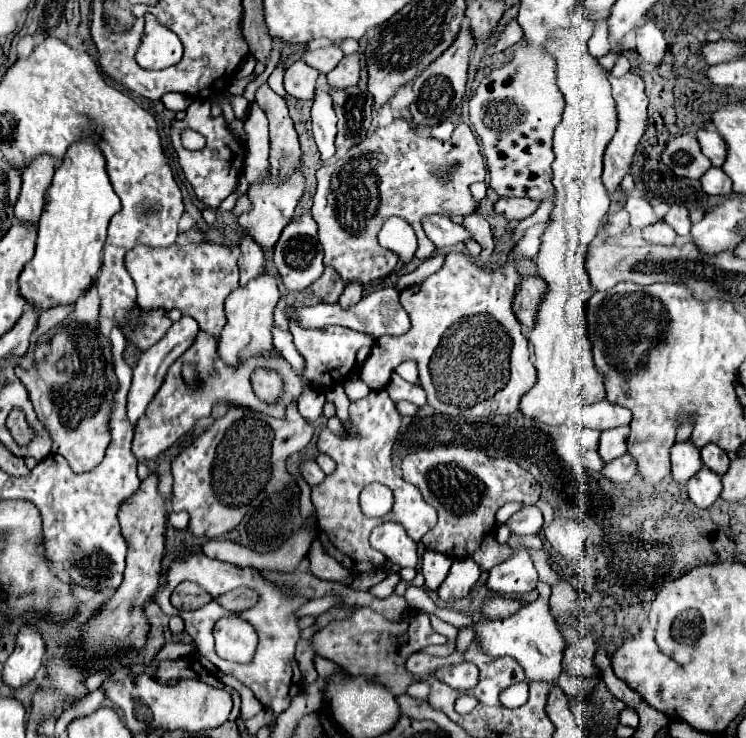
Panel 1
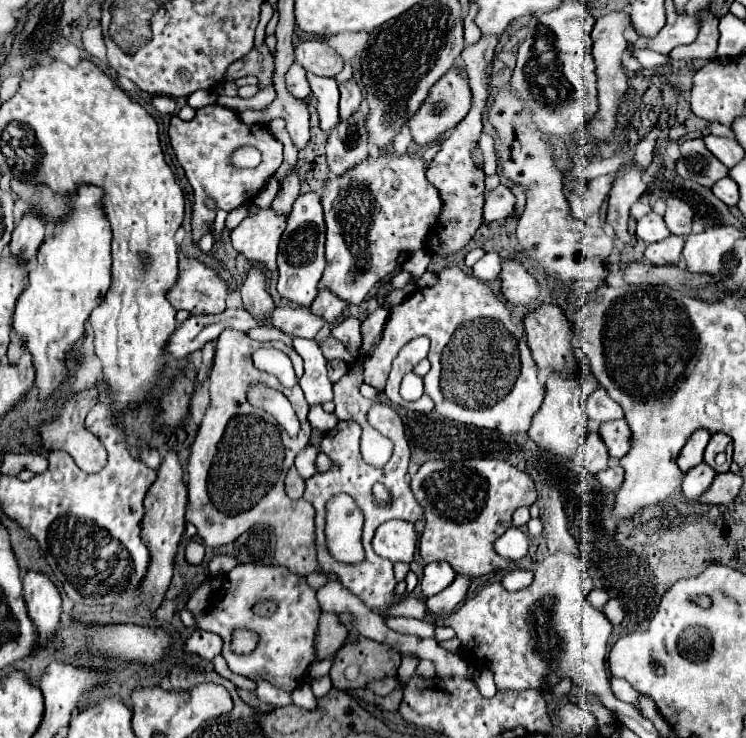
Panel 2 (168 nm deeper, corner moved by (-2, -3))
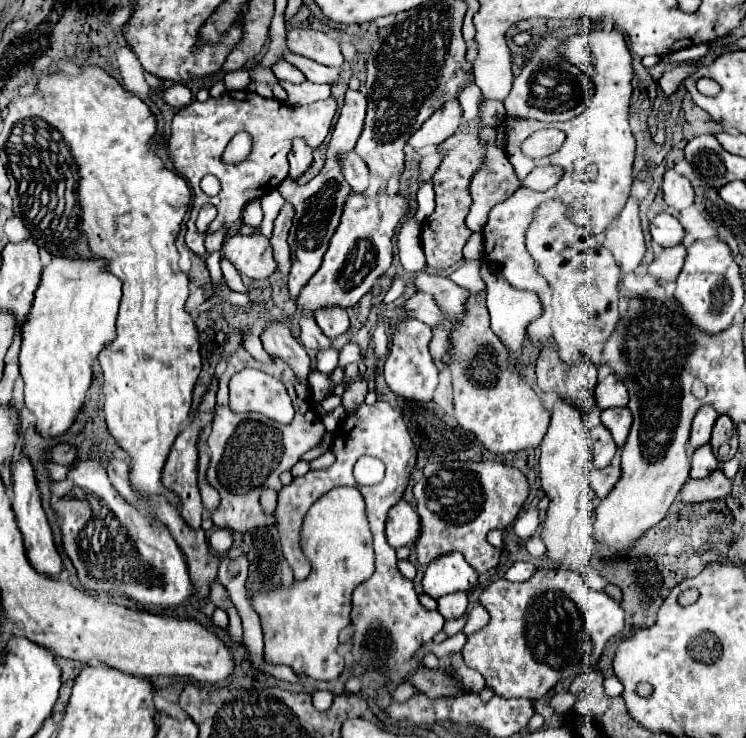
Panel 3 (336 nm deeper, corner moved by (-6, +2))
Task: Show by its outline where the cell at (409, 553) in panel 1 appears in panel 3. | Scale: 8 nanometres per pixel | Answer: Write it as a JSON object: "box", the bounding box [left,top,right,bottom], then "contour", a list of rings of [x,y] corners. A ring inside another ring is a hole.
{"box":[386,500,420,550],"contour":[[[402,500],[388,512],[386,520],[386,542],[396,550],[402,546],[412,546],[420,532],[420,518],[414,508]]]}

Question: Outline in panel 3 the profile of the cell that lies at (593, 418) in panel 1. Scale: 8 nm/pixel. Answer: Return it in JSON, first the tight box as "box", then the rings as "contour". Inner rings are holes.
{"box":[596,374,628,410],"contour":[[[610,374],[604,380],[598,382],[596,386],[596,406],[600,410],[606,408],[622,408],[628,404],[628,392],[626,386],[622,384],[622,380],[618,380],[618,376]]]}

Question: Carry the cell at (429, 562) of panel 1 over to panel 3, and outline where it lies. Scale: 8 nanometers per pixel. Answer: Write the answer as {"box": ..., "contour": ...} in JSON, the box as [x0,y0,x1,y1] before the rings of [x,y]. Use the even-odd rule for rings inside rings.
{"box":[424,552,478,598],"contour":[[[454,552],[432,560],[424,572],[424,592],[432,598],[452,594],[458,590],[470,590],[478,580],[478,574],[466,564],[464,556]]]}

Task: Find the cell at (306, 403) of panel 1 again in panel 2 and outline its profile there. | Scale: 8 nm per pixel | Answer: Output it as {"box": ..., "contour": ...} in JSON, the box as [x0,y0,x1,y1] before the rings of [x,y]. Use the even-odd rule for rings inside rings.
{"box":[308,407,338,431],"contour":[[[312,407],[310,413],[308,413],[308,419],[310,419],[312,427],[318,427],[322,431],[330,431],[338,423],[336,415],[334,413],[326,413],[322,407]]]}

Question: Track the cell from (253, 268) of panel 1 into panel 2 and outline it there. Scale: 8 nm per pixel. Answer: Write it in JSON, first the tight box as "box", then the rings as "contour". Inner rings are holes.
{"box":[242,267,274,317],"contour":[[[252,267],[248,273],[246,283],[242,285],[242,301],[244,301],[244,309],[254,313],[254,317],[266,317],[266,313],[270,313],[270,309],[274,309],[272,297],[266,291],[266,279],[260,267]]]}

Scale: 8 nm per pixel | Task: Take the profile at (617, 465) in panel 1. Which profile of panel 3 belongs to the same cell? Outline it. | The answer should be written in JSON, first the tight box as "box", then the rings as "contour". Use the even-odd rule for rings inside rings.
{"box":[590,466,620,498],"contour":[[[606,466],[606,468],[592,468],[590,470],[590,486],[596,492],[598,498],[604,498],[614,484],[620,480],[620,468],[618,466]]]}

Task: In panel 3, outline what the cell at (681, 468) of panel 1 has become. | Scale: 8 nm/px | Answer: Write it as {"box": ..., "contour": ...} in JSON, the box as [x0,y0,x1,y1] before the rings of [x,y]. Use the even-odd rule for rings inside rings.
{"box":[688,408,718,450],"contour":[[[712,408],[698,410],[698,414],[692,420],[692,434],[690,434],[690,442],[688,442],[690,450],[696,450],[710,442],[710,432],[712,432],[716,418],[718,418],[718,414]]]}

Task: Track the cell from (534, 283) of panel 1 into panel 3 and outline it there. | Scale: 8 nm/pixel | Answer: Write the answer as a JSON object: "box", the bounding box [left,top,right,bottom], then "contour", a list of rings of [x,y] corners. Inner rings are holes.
{"box":[536,346,596,412],"contour":[[[542,346],[536,360],[536,376],[538,388],[542,392],[554,390],[562,398],[576,404],[582,412],[596,408],[596,366],[586,356],[582,356],[582,360],[578,360],[576,364],[564,364],[558,356],[556,346]]]}

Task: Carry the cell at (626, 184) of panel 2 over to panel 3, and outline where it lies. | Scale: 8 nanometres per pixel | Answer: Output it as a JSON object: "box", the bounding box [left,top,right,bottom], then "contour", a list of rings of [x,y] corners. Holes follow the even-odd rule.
{"box":[604,196,646,274],"contour":[[[630,196],[612,226],[604,234],[604,244],[614,254],[622,274],[634,272],[636,266],[640,266],[646,250],[638,218],[638,206],[640,202]]]}

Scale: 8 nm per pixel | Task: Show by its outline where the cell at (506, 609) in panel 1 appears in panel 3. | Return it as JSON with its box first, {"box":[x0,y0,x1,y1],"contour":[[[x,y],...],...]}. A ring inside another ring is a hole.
{"box":[462,568,624,700],"contour":[[[538,568],[538,572],[534,572],[534,576],[522,584],[500,578],[484,588],[478,602],[490,614],[490,622],[482,630],[468,636],[462,656],[464,664],[478,670],[486,678],[486,686],[494,688],[494,692],[502,698],[536,700],[560,680],[580,676],[586,668],[600,660],[606,642],[624,628],[624,610],[620,604],[616,604],[606,592],[592,590],[582,572],[576,570]]]}

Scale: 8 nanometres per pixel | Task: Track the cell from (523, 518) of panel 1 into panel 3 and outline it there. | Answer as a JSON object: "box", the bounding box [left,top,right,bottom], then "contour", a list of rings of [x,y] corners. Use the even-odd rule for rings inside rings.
{"box":[526,534,546,558],"contour":[[[534,534],[532,538],[528,538],[528,542],[526,542],[526,550],[530,552],[530,556],[532,556],[532,558],[542,556],[542,554],[546,552],[546,544],[544,544],[542,536],[540,536],[540,534]]]}

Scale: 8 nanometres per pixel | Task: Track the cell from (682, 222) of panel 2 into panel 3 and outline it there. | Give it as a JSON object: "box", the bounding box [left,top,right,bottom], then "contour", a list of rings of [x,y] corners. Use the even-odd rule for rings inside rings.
{"box":[662,170,694,212],"contour":[[[668,170],[664,174],[662,192],[664,192],[666,204],[670,208],[674,208],[676,212],[694,204],[694,190],[692,190],[690,182],[684,176],[678,176],[674,170]]]}

